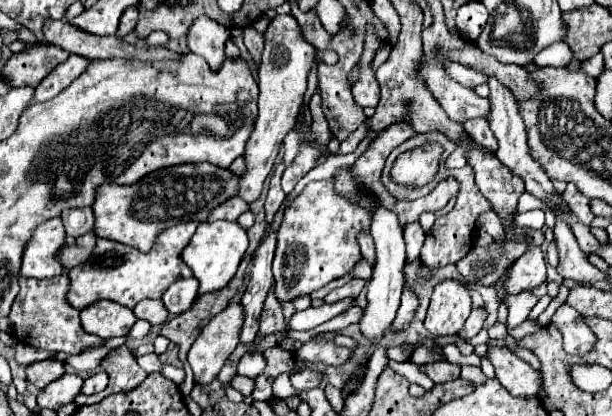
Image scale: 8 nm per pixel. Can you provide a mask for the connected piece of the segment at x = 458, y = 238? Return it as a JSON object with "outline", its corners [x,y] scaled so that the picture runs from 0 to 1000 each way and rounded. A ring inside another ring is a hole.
{"outline":[[[716,315],[681,320],[680,329],[673,329],[670,337],[662,339],[649,356],[645,356],[637,373],[632,377],[629,389],[629,401],[624,411],[623,435],[632,457],[650,481],[675,481],[685,474],[698,469],[712,445],[729,430],[729,425],[745,425],[752,435],[752,469],[745,478],[745,493],[735,512],[729,512],[725,522],[716,522],[712,536],[709,536],[709,555],[696,560],[696,579],[693,579],[693,594],[690,594],[690,608],[686,608],[686,623],[690,632],[703,637],[703,642],[722,642],[722,637],[732,637],[732,632],[745,632],[752,627],[771,594],[775,594],[775,555],[778,555],[778,526],[794,512],[794,507],[804,507],[804,493],[797,488],[797,478],[791,469],[784,469],[781,450],[775,445],[775,411],[768,397],[755,401],[755,406],[732,406],[727,399],[730,380],[737,373],[747,353],[745,344],[740,344],[729,325]],[[696,344],[719,344],[725,353],[725,368],[719,382],[719,411],[716,421],[711,423],[709,433],[699,445],[683,452],[683,450],[663,450],[658,445],[650,445],[637,433],[637,406],[650,373],[660,363],[676,358],[680,353],[688,353],[696,349]]]}

